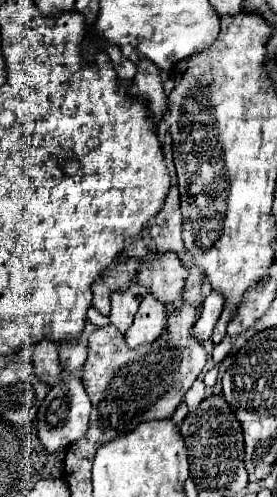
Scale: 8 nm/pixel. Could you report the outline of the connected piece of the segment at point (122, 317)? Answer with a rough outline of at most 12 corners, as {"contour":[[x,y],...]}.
{"contour":[[135,280],[111,294],[109,322],[127,332],[147,294]]}

